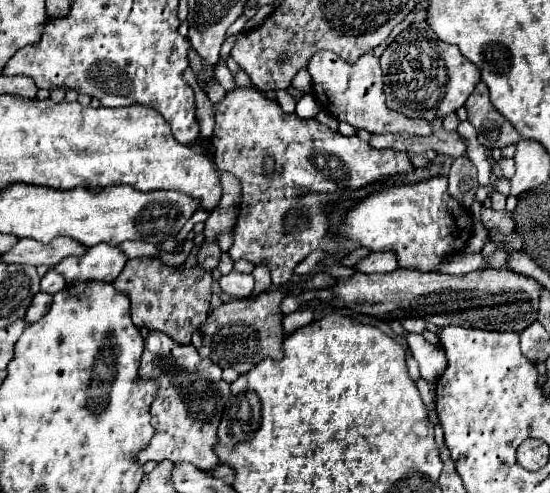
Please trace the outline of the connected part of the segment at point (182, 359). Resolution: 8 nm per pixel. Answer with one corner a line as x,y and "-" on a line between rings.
151,331
145,339
145,351
141,355
139,379
155,379
159,383
157,397
149,407
151,423
155,435
147,449
139,451
137,463
145,465
147,461
191,461
203,471
215,469
219,457
213,447
217,441
217,427
229,397
229,383
221,379
219,365
199,357
195,345
179,345
171,341
165,333

